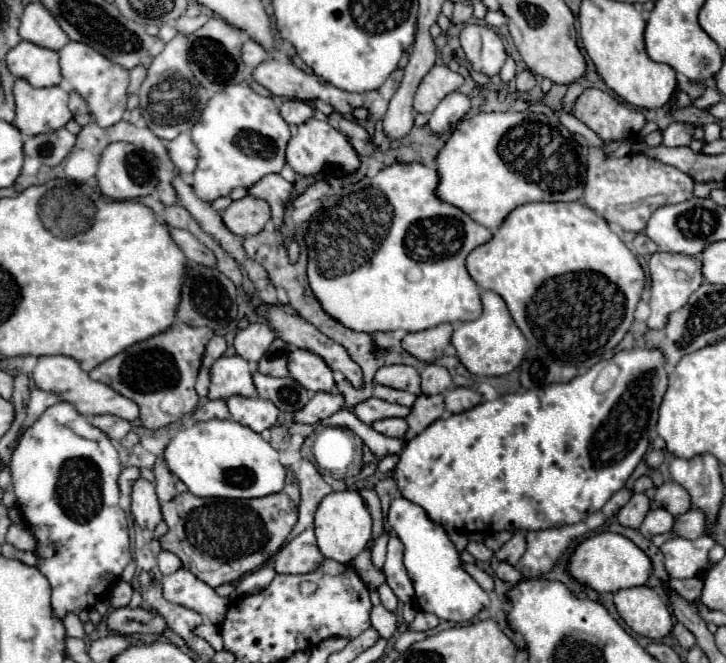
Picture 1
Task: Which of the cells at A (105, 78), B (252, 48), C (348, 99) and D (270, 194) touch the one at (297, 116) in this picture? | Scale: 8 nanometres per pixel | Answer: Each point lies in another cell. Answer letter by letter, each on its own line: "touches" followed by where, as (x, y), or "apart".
A: apart
B: apart
C: touches (297, 99)
D: apart

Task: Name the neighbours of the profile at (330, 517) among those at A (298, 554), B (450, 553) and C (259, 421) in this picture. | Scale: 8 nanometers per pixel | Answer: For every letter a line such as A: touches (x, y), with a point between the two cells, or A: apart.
A: touches (317, 544)
B: apart
C: apart

